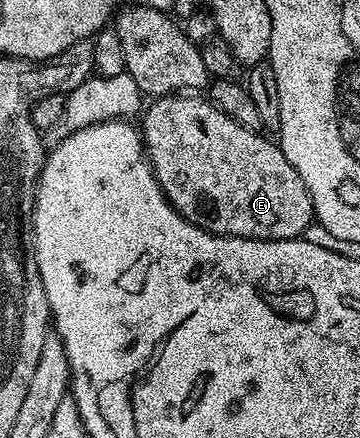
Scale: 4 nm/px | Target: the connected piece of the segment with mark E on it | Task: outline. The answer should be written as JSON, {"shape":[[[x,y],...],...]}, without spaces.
{"shape":[[[194,93],[164,95],[155,98],[151,103],[154,104],[151,107],[149,104],[141,116],[141,119],[143,118],[142,123],[140,122],[142,145],[146,148],[146,157],[150,160],[150,168],[154,170],[154,175],[158,179],[159,185],[162,186],[162,192],[165,193],[166,199],[185,219],[212,232],[213,235],[231,235],[237,239],[296,239],[305,232],[306,226],[314,219],[314,206],[300,173],[296,173],[296,169],[292,169],[288,157],[284,157],[281,146],[275,140],[273,143],[272,140],[265,139],[265,134],[241,127],[236,121],[232,121],[232,117],[224,114],[216,104],[211,103],[209,98],[199,97]]]}

